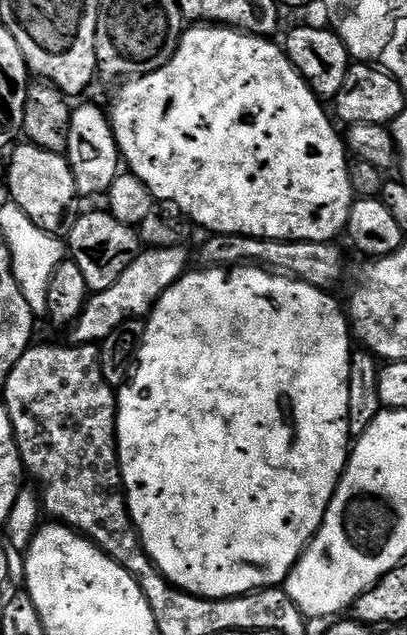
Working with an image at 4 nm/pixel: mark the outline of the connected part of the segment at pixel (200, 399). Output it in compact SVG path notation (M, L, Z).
M232 265L229 267L198 267L193 271L186 272L183 277L164 295L154 308L150 310L145 318L146 330L142 346L138 348L138 359L136 368L129 381L117 390L118 398L118 462L122 472L122 487L126 494L126 506L130 512L130 517L134 521L134 526L138 529L138 539L142 542L142 548L152 559L152 563L157 567L170 584L183 589L186 593L191 593L197 597L211 597L212 599L224 599L225 597L239 597L245 593L255 593L258 589L272 589L281 586L285 582L286 576L293 571L294 565L306 552L307 545L318 533L318 528L322 525L324 515L328 511L328 503L336 491L338 481L342 473L346 470L346 462L350 459L352 448L352 434L350 432L350 420L348 419L348 379L350 378L350 358L352 348L352 330L348 320L348 313L345 308L338 306L338 301L327 290L317 289L308 283L298 280L297 277L275 273L260 265Z

